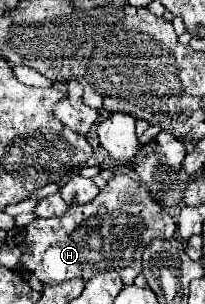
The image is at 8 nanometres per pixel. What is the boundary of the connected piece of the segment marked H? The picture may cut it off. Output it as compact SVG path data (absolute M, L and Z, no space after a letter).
M129 174L113 176L97 194L97 198L85 206L73 204L67 214L57 218L37 218L27 226L25 244L29 246L21 258L21 264L33 272L43 284L61 284L75 276L89 280L97 270L119 270L125 284L133 284L133 278L141 274L141 254L145 246L157 238L173 238L177 226L171 214L151 198L141 180L133 180Z

